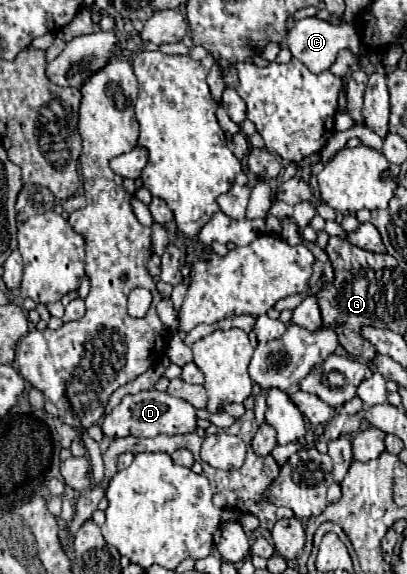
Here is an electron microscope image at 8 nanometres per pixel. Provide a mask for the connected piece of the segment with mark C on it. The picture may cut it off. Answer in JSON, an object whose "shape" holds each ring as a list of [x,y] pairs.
{"shape":[[[304,18],[294,22],[286,36],[286,46],[310,72],[320,74],[334,64],[338,50],[348,48],[352,34],[354,26],[348,22],[334,26],[318,18]]]}

